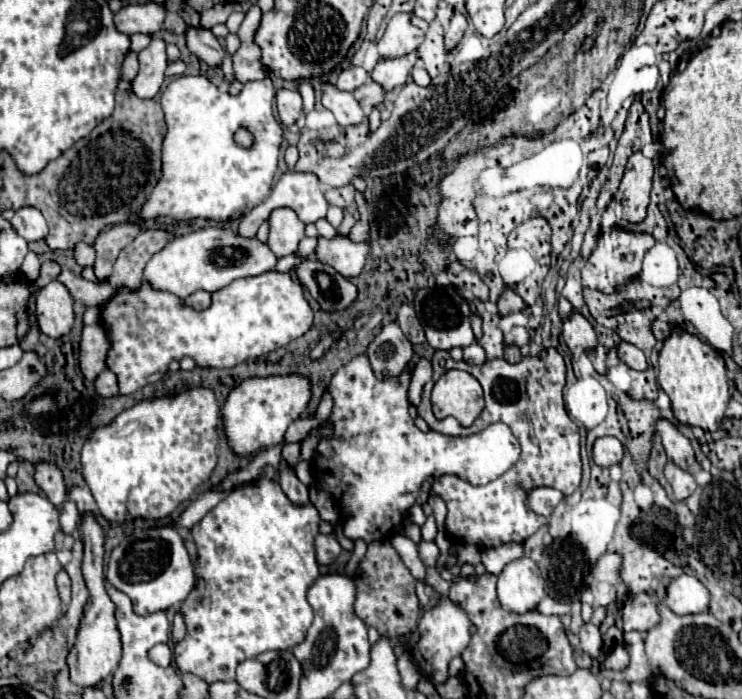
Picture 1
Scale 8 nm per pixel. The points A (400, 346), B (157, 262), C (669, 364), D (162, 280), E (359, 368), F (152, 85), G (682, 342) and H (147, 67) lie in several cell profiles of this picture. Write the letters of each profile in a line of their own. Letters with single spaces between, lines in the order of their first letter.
A
B D
C G
E
F H

